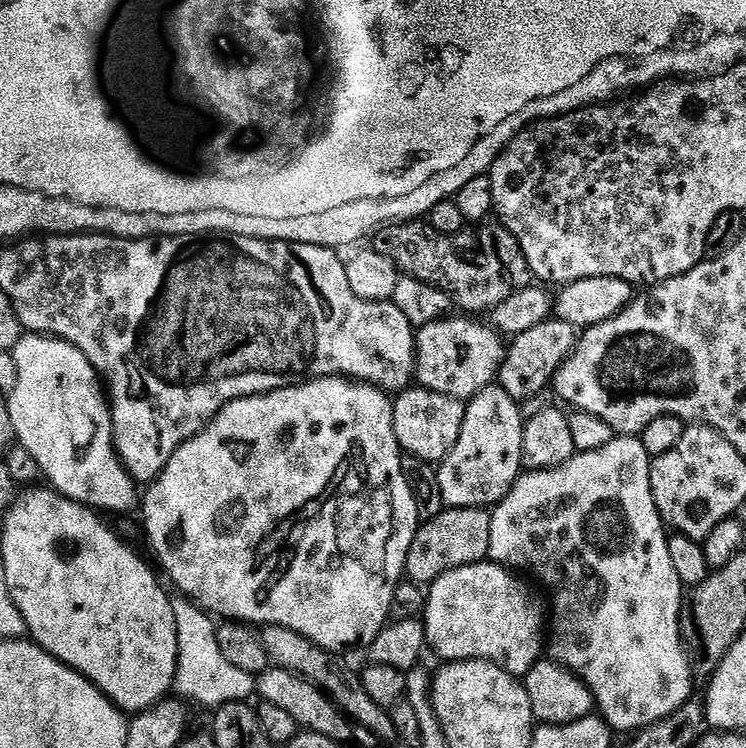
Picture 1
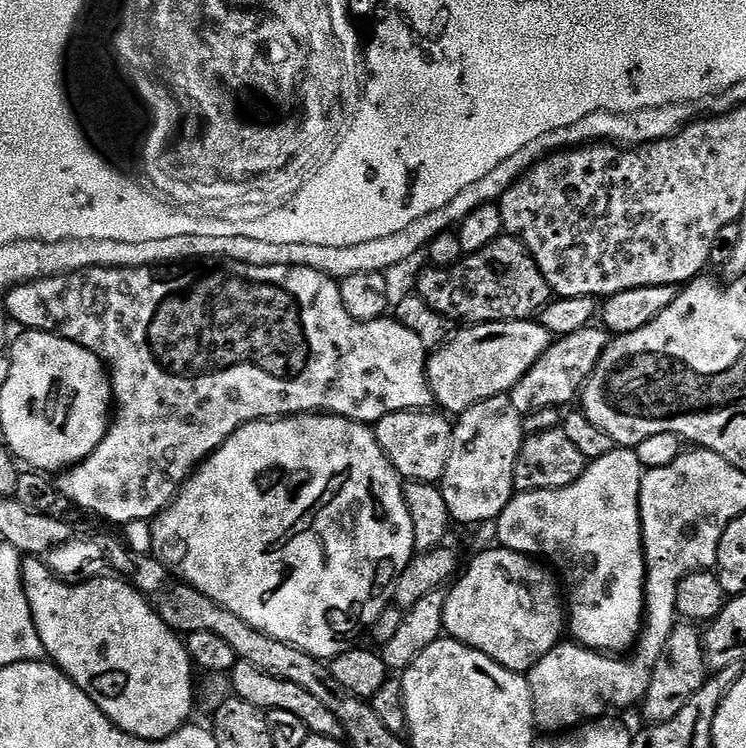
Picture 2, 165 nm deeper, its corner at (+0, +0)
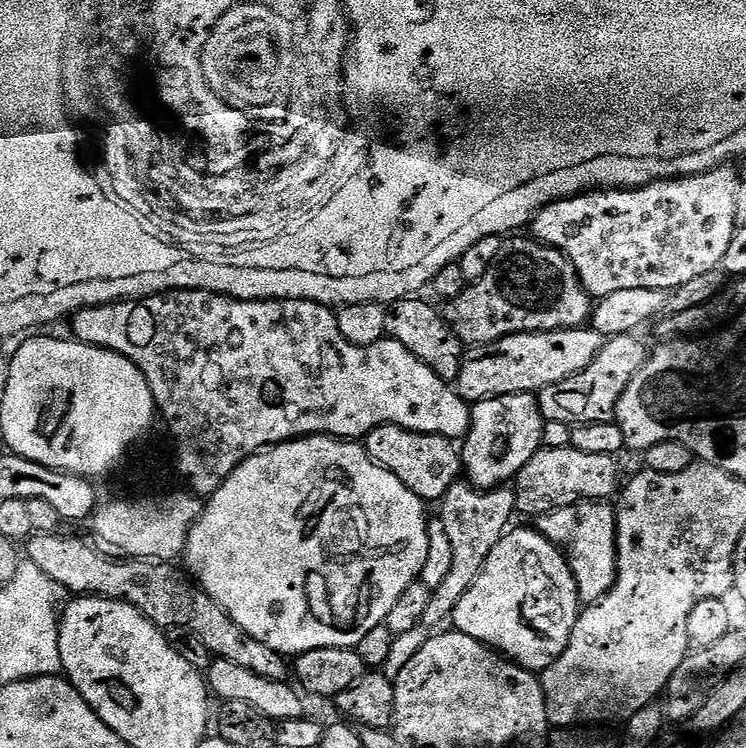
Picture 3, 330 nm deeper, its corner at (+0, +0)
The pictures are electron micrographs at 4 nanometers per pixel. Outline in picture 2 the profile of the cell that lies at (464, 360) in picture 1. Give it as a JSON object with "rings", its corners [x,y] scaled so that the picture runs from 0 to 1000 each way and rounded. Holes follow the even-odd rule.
{"rings":[[[717,426],[669,428],[622,436],[615,441],[613,449],[610,445],[574,477],[574,515],[579,533],[601,553],[615,553],[641,537],[685,525],[705,495],[732,473],[743,453]]]}

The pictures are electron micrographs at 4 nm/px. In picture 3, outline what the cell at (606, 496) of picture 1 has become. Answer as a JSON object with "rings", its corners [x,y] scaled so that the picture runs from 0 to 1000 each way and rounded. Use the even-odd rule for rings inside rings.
{"rings":[[[782,668],[779,674],[735,684],[716,705],[761,745],[772,787],[784,809],[807,801],[826,782],[826,680],[819,672]]]}

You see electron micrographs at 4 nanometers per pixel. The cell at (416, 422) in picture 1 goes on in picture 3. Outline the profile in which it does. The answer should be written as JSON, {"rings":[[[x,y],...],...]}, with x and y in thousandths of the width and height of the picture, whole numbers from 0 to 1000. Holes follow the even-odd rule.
{"rings":[[[513,567],[496,575],[496,580],[487,584],[485,592],[501,619],[523,628],[523,634],[528,634],[534,644],[539,644],[570,671],[594,668],[598,655],[603,655],[603,650],[613,646],[619,631],[619,610],[613,595],[591,583],[551,578],[539,570]]]}

